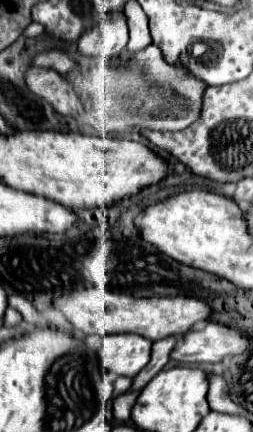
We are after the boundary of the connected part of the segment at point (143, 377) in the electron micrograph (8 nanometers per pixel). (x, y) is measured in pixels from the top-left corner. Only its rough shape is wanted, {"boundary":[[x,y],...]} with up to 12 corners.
{"boundary":[[176,337],[152,343],[150,363],[136,375],[132,389],[142,389],[164,369]]}

